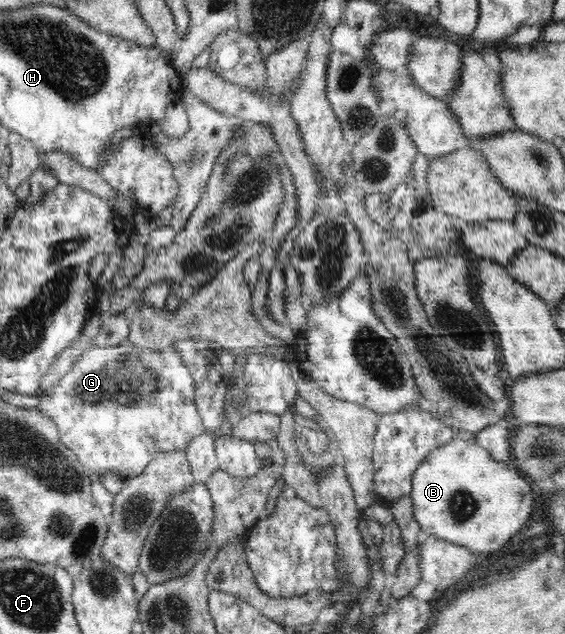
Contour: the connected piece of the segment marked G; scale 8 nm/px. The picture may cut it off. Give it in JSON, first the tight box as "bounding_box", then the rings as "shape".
{"bounding_box":[38,341,204,481],"shape":[[[128,341],[124,344],[114,345],[114,347],[92,347],[88,351],[82,353],[82,357],[76,361],[74,369],[63,377],[58,385],[55,385],[51,390],[41,393],[41,398],[38,404],[38,409],[48,417],[54,420],[59,431],[60,440],[68,446],[82,462],[82,465],[95,473],[96,475],[105,474],[106,472],[115,471],[116,474],[122,476],[124,481],[132,479],[137,475],[145,472],[145,467],[154,459],[154,456],[160,452],[185,451],[192,442],[192,439],[201,433],[204,433],[202,418],[197,410],[196,402],[194,401],[195,385],[192,374],[189,369],[183,364],[179,353],[172,346],[167,349],[146,349],[142,347],[134,347]]]}

